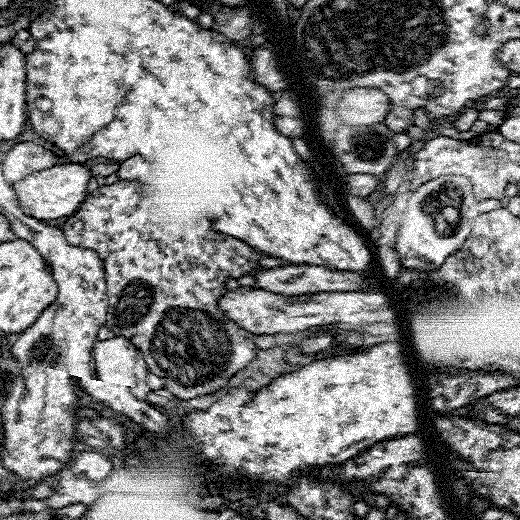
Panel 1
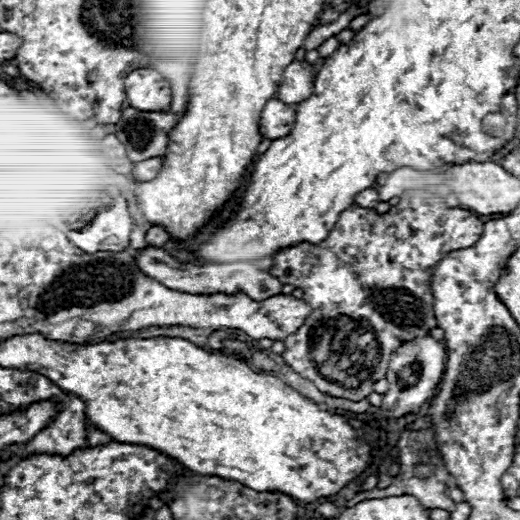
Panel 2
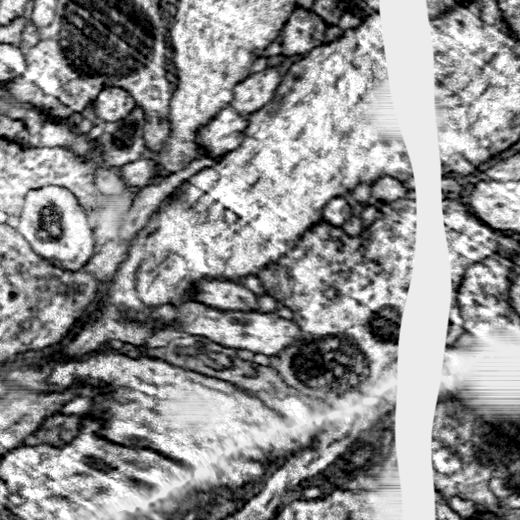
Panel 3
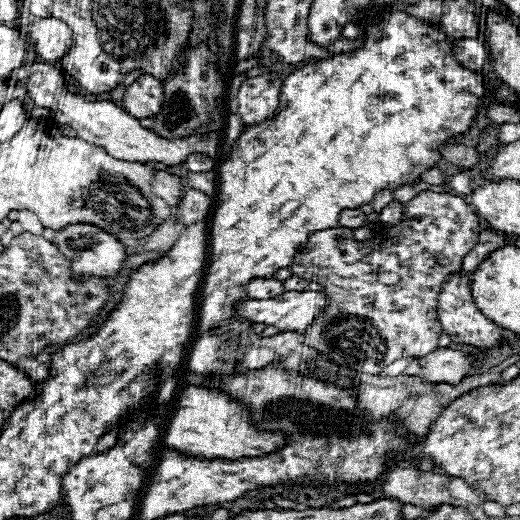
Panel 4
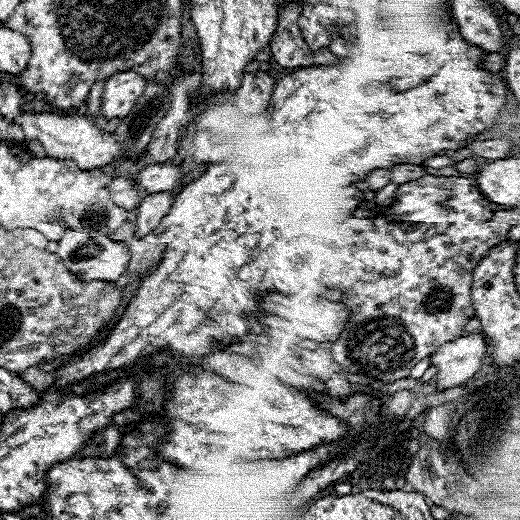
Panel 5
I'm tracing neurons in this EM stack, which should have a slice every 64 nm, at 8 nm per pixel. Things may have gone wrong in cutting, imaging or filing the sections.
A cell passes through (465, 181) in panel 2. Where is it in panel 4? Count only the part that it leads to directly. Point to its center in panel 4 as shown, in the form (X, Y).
(511, 207)

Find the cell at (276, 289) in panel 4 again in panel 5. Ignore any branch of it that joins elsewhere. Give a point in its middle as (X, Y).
(282, 306)

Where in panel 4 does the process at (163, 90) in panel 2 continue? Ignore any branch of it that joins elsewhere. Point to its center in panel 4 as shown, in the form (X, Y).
(145, 99)

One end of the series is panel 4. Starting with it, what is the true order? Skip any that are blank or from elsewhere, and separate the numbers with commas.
4, 5, 3, 1, 2

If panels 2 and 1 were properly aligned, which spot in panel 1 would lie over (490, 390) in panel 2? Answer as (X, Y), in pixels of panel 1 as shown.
(29, 383)

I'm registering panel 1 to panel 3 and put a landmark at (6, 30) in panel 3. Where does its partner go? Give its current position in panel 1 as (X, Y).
(510, 23)

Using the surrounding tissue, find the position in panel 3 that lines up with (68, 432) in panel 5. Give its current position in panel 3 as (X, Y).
(26, 422)

